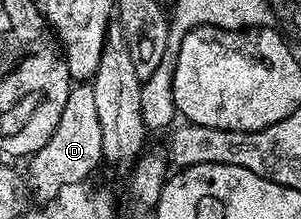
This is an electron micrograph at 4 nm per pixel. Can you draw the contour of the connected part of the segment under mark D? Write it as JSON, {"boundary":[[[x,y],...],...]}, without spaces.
{"boundary":[[[74,84],[59,118],[58,126],[49,141],[28,160],[29,169],[25,181],[30,194],[44,203],[57,195],[65,185],[86,182],[89,176],[104,160],[102,153],[102,125],[96,110],[95,93],[92,84]]]}

